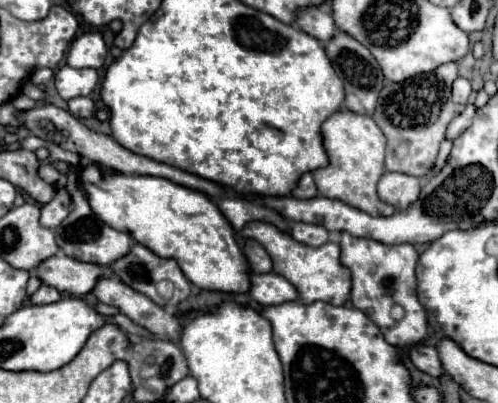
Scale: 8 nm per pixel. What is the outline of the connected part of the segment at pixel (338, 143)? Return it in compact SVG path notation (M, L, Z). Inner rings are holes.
M339 109L321 125L321 137L323 147L329 155L329 165L313 171L313 179L317 183L319 193L323 197L339 199L347 205L353 205L369 215L397 213L393 205L387 205L377 197L373 175L369 175L373 173L373 165L381 165L381 159L385 159L385 135L383 131L379 131L373 117L359 115L349 109Z

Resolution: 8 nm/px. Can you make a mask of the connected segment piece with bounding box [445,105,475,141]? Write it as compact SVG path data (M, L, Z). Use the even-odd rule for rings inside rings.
M465 105L463 107L463 111L449 123L449 127L447 127L447 133L445 133L445 137L447 139L457 139L469 125L471 125L471 119L473 119L473 115L475 115L475 107L473 105Z

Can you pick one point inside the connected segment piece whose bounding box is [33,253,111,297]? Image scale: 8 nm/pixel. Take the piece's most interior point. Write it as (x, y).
(68, 275)

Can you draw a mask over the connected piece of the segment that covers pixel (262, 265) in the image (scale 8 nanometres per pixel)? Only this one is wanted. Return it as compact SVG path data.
M255 239L245 241L243 253L247 257L251 271L255 271L255 273L269 273L271 271L271 257L263 249L263 245L259 245Z

